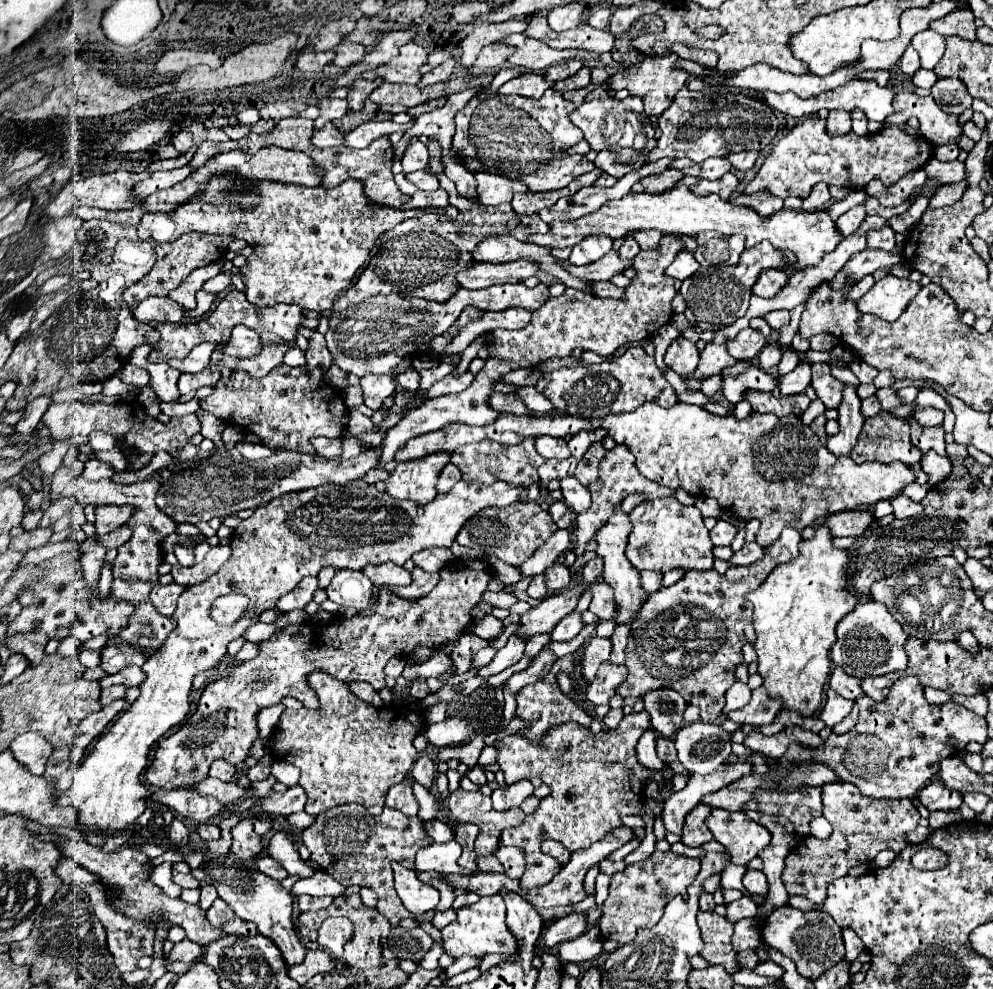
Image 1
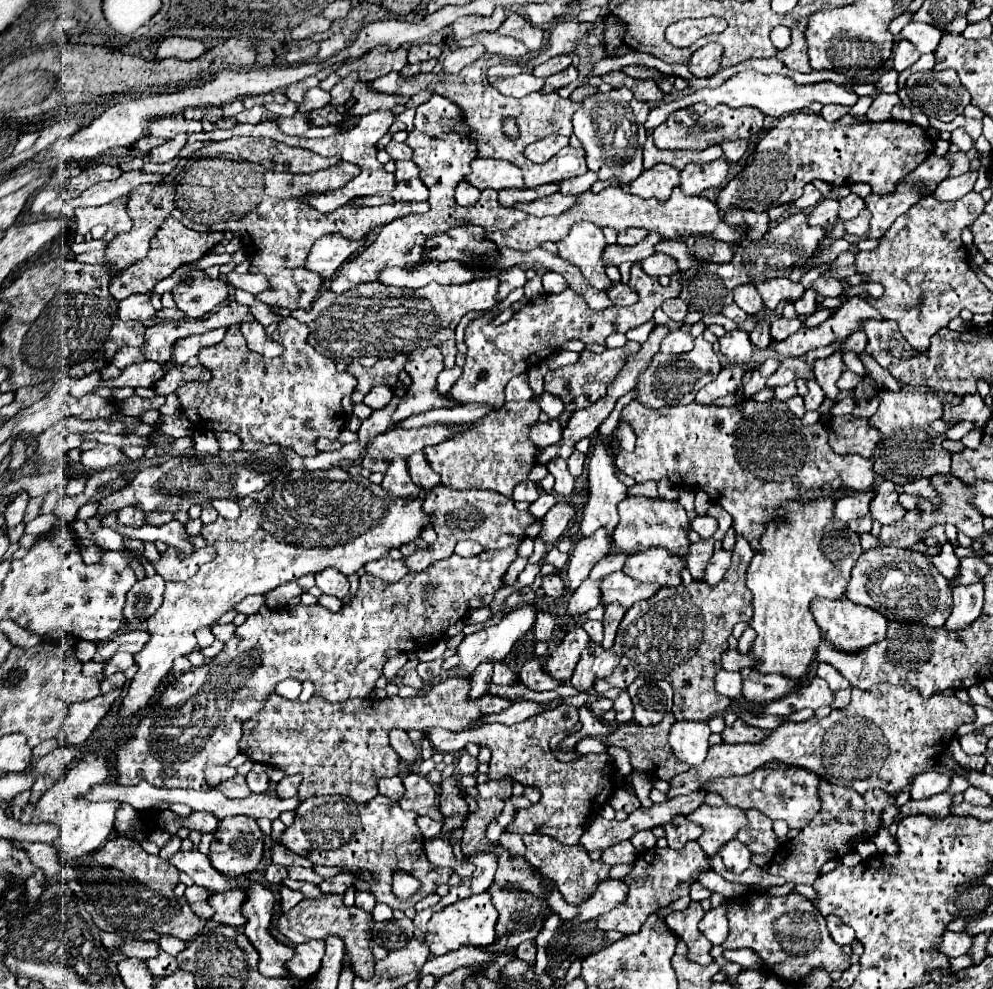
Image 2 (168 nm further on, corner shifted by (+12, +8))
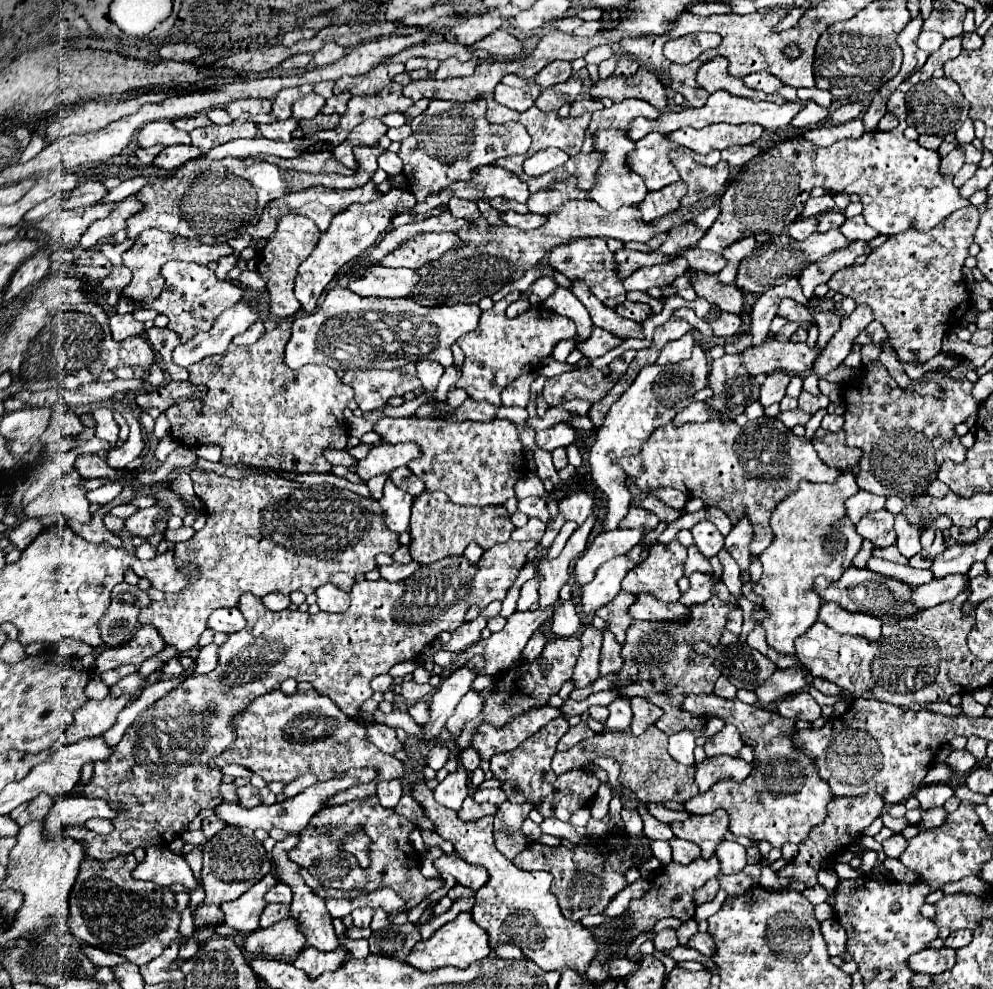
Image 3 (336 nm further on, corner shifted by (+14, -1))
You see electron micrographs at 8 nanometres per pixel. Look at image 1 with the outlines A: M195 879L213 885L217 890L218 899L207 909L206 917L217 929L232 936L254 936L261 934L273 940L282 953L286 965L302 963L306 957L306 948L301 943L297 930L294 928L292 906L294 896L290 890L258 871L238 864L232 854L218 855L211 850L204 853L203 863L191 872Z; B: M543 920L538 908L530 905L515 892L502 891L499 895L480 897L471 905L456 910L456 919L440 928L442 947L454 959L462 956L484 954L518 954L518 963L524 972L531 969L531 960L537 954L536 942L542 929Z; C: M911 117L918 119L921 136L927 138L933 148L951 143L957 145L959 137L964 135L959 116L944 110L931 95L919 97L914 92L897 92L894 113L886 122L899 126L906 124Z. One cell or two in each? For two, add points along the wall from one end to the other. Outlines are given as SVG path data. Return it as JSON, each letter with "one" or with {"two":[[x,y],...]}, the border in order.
{"A":{"two":[[218,898],[239,917],[250,921],[258,933]]},"B":{"two":[[498,895],[502,898],[505,905],[506,926],[517,943],[516,952]]},"C":"one"}

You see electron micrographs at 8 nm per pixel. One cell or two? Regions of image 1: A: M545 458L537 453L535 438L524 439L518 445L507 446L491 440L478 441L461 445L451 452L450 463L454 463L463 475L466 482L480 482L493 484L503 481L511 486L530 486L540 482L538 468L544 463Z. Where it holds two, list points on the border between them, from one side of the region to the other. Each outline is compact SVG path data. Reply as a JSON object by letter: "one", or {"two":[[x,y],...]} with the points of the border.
{"A":"one"}

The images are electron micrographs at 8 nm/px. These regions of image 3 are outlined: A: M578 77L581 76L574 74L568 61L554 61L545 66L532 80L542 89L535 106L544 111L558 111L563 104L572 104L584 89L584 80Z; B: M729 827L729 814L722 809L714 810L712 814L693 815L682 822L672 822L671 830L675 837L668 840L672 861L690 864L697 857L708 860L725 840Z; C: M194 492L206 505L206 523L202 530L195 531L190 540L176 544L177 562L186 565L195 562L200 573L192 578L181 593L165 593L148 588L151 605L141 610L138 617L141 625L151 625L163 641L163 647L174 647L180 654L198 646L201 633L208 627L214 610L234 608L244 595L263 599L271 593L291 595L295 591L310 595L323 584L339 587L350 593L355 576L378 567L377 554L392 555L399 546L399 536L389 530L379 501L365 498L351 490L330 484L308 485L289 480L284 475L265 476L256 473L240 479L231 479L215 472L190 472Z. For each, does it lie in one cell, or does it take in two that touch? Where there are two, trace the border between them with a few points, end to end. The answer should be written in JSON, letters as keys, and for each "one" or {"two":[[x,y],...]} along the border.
{"A":{"two":[[574,74],[563,81],[542,89]]},"B":{"two":[[675,836],[692,841],[699,848],[700,856]]},"C":"one"}

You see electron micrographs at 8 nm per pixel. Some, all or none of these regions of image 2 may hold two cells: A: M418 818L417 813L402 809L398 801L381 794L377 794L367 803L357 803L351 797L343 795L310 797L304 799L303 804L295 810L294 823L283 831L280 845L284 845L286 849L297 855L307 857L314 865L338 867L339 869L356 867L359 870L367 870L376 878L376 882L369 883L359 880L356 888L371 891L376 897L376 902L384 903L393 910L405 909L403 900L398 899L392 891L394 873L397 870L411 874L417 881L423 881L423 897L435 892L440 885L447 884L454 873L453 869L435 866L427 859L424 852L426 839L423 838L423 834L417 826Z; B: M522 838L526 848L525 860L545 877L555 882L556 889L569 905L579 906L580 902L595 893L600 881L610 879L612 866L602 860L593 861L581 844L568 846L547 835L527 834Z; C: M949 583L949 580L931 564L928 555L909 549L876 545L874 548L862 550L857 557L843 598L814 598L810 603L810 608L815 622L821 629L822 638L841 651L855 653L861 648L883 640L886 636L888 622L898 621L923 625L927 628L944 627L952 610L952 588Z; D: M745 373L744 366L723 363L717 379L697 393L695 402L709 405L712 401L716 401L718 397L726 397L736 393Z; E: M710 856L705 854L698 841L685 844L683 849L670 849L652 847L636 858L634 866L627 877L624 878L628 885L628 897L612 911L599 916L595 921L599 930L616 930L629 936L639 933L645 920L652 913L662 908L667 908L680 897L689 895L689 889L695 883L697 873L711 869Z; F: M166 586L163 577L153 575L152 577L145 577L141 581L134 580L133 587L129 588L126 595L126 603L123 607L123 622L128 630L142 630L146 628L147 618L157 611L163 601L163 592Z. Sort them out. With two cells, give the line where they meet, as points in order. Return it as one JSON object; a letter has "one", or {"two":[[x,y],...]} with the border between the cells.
{"A":"one","B":"one","C":{"two":[[844,597],[858,604],[870,606],[878,610],[888,621]]},"D":"one","E":"one","F":"one"}

